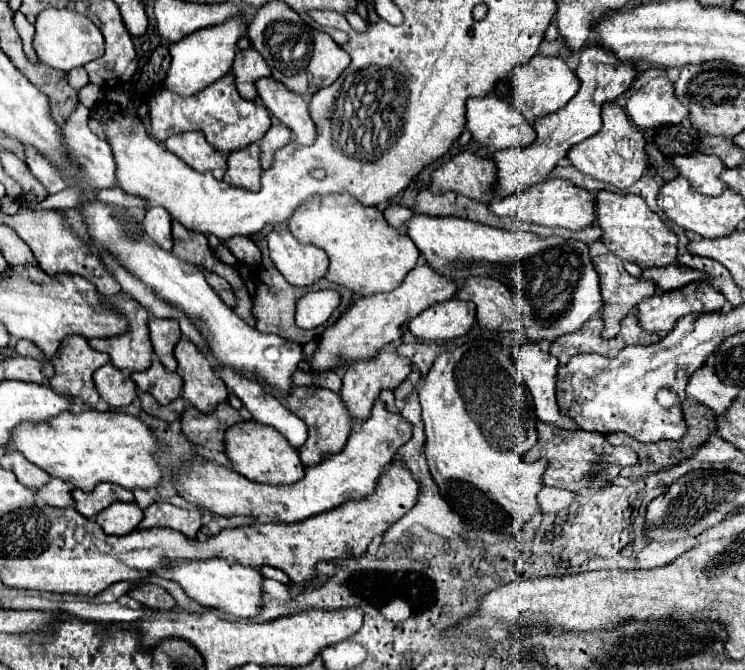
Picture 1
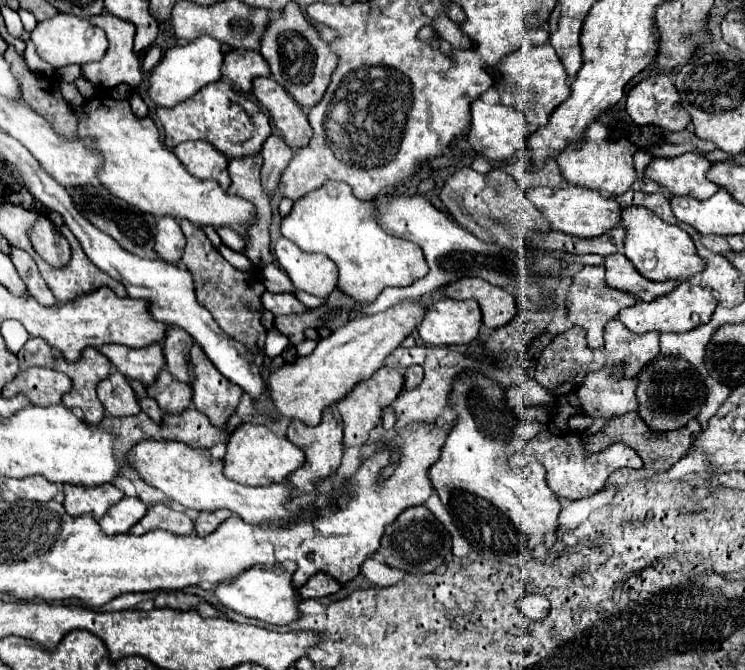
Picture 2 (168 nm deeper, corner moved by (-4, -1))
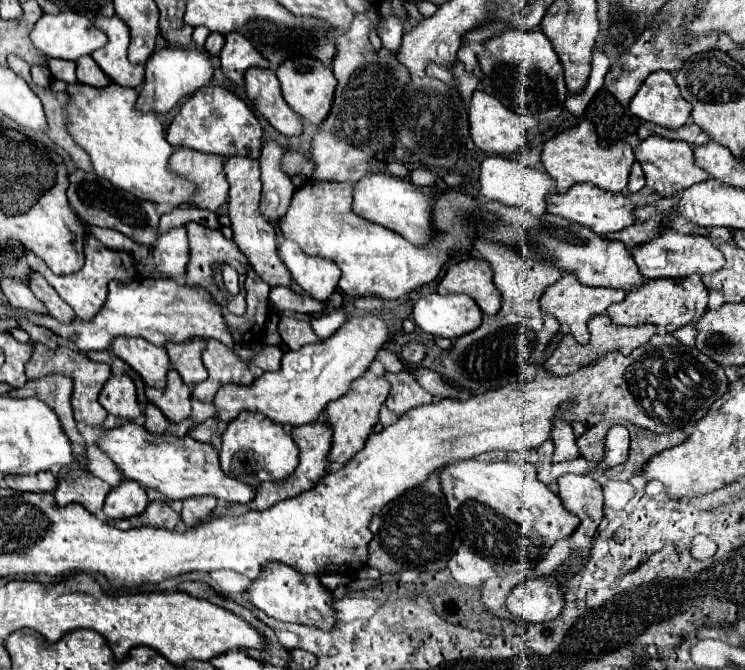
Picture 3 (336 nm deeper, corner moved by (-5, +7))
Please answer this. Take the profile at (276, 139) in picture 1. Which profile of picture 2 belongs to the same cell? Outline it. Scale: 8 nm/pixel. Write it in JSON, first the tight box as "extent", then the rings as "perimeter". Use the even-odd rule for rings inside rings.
{"extent":[261,134,293,194],"perimeter":[[[271,134],[261,150],[263,156],[263,168],[261,168],[261,182],[267,194],[273,192],[275,184],[279,182],[279,172],[289,164],[293,150],[285,144],[281,134]]]}

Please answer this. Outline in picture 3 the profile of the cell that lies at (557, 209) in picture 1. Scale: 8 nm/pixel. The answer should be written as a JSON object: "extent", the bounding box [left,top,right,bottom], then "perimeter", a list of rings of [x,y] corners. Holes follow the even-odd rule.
{"extent":[548,184,636,234],"perimeter":[[[576,184],[572,186],[566,194],[552,194],[548,196],[548,212],[558,214],[562,218],[568,218],[578,224],[590,224],[594,232],[600,234],[610,234],[610,232],[620,232],[636,222],[634,216],[634,202],[624,196],[624,194],[610,194],[606,190],[600,190],[592,184]]]}

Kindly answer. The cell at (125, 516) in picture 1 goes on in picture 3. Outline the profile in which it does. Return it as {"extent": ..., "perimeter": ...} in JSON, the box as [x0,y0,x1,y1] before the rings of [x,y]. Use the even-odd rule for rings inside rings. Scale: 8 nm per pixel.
{"extent":[104,480,148,518],"perimeter":[[[122,480],[110,490],[104,502],[106,518],[132,518],[148,506],[146,490],[136,480]]]}

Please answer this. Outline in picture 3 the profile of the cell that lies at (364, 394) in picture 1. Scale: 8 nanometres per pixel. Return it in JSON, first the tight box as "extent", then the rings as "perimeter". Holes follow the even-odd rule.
{"extent":[324,372,390,464],"perimeter":[[[366,372],[364,376],[360,376],[360,380],[356,380],[350,386],[350,390],[346,394],[342,394],[338,400],[332,400],[328,404],[326,414],[324,414],[324,422],[330,424],[330,428],[332,428],[332,448],[328,452],[328,462],[346,464],[348,460],[352,460],[356,456],[356,452],[360,452],[364,448],[374,424],[378,422],[378,412],[388,396],[388,388],[390,386],[384,380],[384,376]]]}

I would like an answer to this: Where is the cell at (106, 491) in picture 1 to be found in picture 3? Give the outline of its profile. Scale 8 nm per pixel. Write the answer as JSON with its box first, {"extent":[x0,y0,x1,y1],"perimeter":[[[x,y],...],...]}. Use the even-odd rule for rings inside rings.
{"extent":[54,466,112,514],"perimeter":[[[62,466],[62,470],[58,472],[58,488],[54,492],[54,498],[56,504],[74,502],[96,514],[98,510],[102,510],[102,504],[110,490],[112,488],[106,482],[92,476],[88,470],[78,466]]]}

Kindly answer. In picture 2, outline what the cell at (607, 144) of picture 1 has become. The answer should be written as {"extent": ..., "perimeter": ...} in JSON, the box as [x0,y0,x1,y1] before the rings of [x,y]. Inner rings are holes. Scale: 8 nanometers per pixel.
{"extent":[557,120,637,196],"perimeter":[[[595,120],[585,132],[583,146],[579,146],[579,148],[569,146],[557,156],[561,174],[569,184],[585,186],[585,188],[605,192],[611,196],[623,194],[633,186],[633,182],[637,180],[637,172],[635,172],[635,164],[633,164],[633,154],[637,152],[637,146],[627,136],[611,138],[611,134],[613,134],[613,130],[607,124],[603,124],[601,120]]]}

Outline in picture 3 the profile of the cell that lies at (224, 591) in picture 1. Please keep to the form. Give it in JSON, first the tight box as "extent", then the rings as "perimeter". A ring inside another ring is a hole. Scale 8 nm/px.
{"extent":[248,562,338,630],"perimeter":[[[270,562],[262,576],[256,578],[248,590],[248,600],[260,608],[266,616],[280,622],[294,622],[304,626],[316,626],[320,630],[332,630],[338,622],[334,610],[334,598],[328,588],[322,586],[320,578],[314,574],[298,574],[290,566]]]}

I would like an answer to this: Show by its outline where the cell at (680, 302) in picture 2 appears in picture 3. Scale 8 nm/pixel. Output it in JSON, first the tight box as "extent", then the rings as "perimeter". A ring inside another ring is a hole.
{"extent":[606,276,708,332],"perimeter":[[[688,276],[684,280],[646,280],[642,286],[632,288],[626,298],[618,304],[612,304],[606,314],[614,324],[636,326],[636,324],[654,324],[664,326],[668,332],[682,328],[688,322],[696,322],[706,310],[708,290],[700,276]]]}

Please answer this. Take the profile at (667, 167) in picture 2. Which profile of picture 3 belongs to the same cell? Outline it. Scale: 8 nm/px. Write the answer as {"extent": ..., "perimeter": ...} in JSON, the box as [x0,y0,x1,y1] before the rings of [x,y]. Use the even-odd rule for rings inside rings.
{"extent":[634,136,708,198],"perimeter":[[[650,136],[642,140],[638,146],[634,146],[634,156],[640,162],[646,178],[646,188],[656,192],[660,198],[670,198],[676,192],[682,192],[690,188],[692,184],[698,184],[708,178],[708,174],[702,168],[694,166],[692,160],[692,148],[688,142],[682,140],[666,140],[662,136]]]}

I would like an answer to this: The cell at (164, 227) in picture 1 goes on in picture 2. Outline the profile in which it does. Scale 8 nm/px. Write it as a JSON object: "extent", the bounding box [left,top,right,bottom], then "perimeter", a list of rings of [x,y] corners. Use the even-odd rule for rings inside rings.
{"extent":[155,216,185,262],"perimeter":[[[171,216],[157,218],[157,236],[155,236],[155,252],[167,262],[179,262],[185,248],[185,236],[179,228],[179,222]]]}

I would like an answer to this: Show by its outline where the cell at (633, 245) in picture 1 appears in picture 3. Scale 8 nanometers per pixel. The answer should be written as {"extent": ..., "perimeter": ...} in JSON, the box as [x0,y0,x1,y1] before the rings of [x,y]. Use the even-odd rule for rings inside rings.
{"extent":[634,228,726,280],"perimeter":[[[664,228],[660,236],[646,242],[638,250],[634,250],[634,262],[640,268],[640,274],[648,280],[652,278],[672,278],[680,280],[692,274],[712,274],[724,268],[726,260],[722,252],[704,236],[690,236],[690,234],[678,234],[674,228]]]}

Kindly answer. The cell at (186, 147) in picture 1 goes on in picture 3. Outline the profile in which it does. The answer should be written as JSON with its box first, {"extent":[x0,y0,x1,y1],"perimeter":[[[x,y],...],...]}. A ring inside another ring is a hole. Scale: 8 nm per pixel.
{"extent":[168,148,228,212],"perimeter":[[[188,148],[176,150],[168,160],[168,168],[174,174],[184,176],[196,186],[196,192],[190,198],[188,206],[210,212],[216,212],[228,198],[228,180],[224,176],[222,164],[222,156],[202,154]]]}

